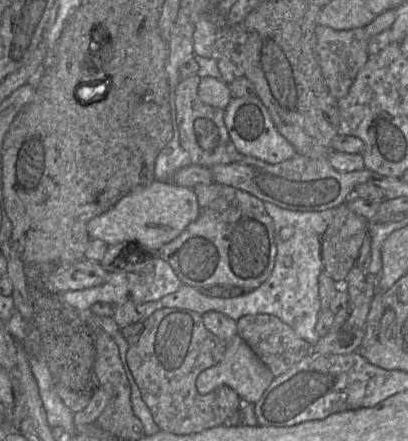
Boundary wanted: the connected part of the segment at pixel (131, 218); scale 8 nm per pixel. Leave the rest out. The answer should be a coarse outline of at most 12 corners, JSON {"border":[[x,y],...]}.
{"border":[[155,179],[87,224],[90,239],[157,251],[198,214],[192,188]]}

